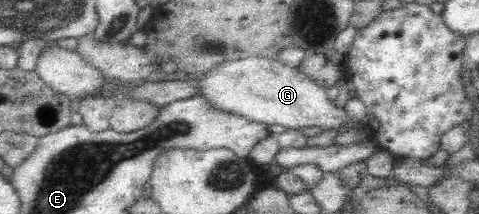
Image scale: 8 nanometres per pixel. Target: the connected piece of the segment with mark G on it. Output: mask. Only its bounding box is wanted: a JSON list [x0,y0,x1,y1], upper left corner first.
[197,53,354,130]

